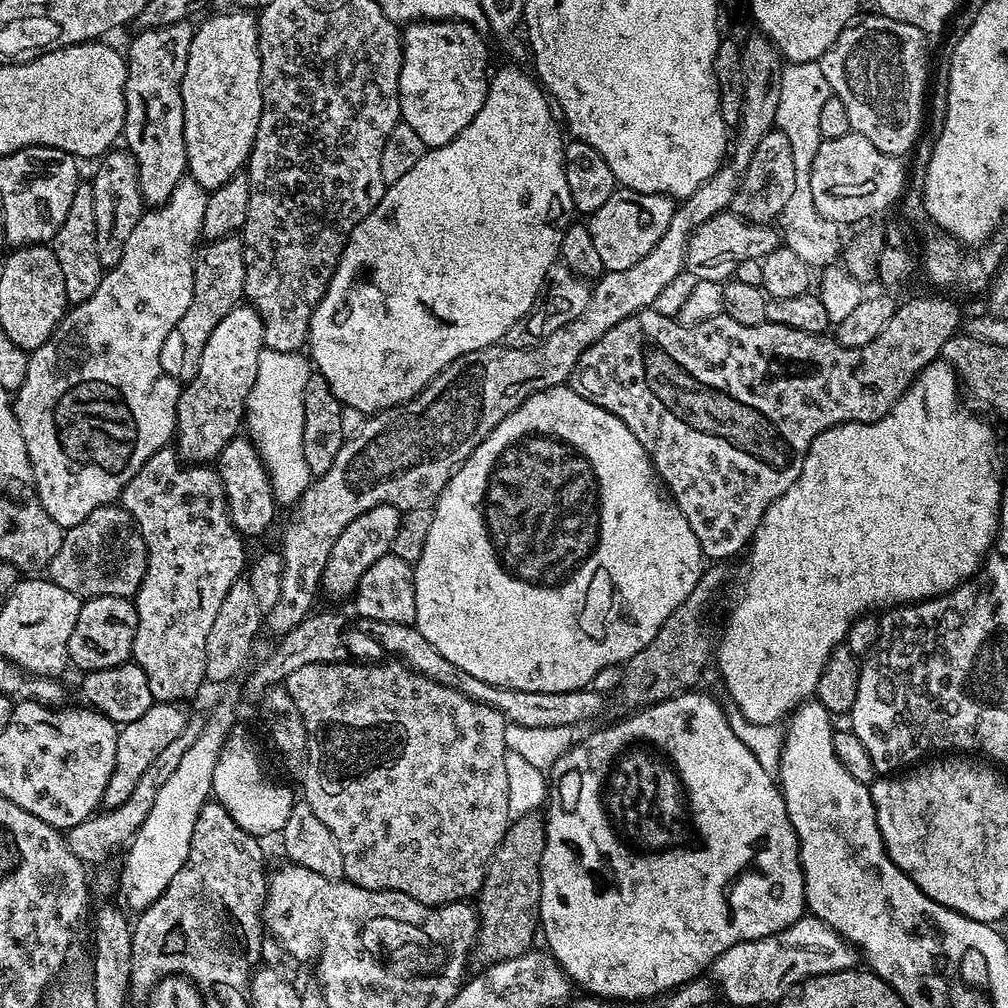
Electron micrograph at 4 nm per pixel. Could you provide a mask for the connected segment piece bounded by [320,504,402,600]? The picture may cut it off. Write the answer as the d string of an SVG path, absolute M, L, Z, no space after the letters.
M379 504L374 506L374 510L366 510L366 514L354 518L354 522L350 522L350 526L346 526L342 534L338 534L338 542L334 542L330 558L326 558L326 566L320 579L323 595L340 600L343 596L351 597L355 593L362 574L366 574L366 570L370 570L370 566L378 562L378 558L391 553L401 515L401 509L389 504Z

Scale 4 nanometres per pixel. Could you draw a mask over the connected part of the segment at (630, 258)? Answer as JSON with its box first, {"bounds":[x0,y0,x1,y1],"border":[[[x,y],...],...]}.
{"bounds":[586,187,673,271],"border":[[[617,187],[616,192],[610,194],[610,199],[603,206],[598,206],[598,210],[594,210],[586,220],[604,271],[627,270],[629,266],[634,266],[634,262],[646,258],[646,254],[658,246],[662,234],[666,234],[672,221],[673,207],[669,197]]]}

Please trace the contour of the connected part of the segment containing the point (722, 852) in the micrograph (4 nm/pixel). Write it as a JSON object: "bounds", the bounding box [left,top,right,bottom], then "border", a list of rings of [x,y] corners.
{"bounds":[539,690,806,1002],"border":[[[689,690],[683,692],[682,695],[674,697],[672,700],[663,700],[661,704],[651,704],[648,708],[641,708],[633,711],[625,720],[620,720],[617,724],[612,724],[609,728],[600,728],[597,732],[592,732],[584,741],[573,743],[568,752],[562,753],[557,761],[552,765],[551,775],[560,776],[560,783],[556,788],[560,791],[560,796],[556,797],[552,804],[552,814],[547,817],[546,831],[544,833],[544,853],[542,854],[542,862],[540,863],[540,920],[539,927],[542,929],[542,940],[546,943],[547,951],[552,953],[559,964],[564,968],[569,981],[573,985],[581,984],[585,993],[593,996],[601,997],[605,1000],[622,1000],[631,1002],[631,1000],[648,1000],[677,988],[682,987],[686,982],[693,980],[695,976],[705,975],[711,969],[712,963],[718,959],[723,952],[730,950],[730,946],[734,946],[740,940],[757,940],[758,938],[766,938],[770,934],[782,931],[786,926],[790,926],[794,922],[798,922],[801,916],[805,915],[806,905],[804,903],[804,871],[800,865],[800,857],[798,855],[798,845],[796,843],[796,831],[788,817],[786,810],[786,802],[784,794],[780,791],[777,781],[774,779],[773,773],[762,770],[762,766],[758,766],[758,758],[754,758],[754,754],[750,754],[750,750],[746,750],[746,746],[742,746],[742,742],[738,739],[738,734],[734,734],[734,730],[730,730],[730,722],[724,717],[724,710],[721,701],[718,699],[711,700],[708,696],[703,696],[700,690]]]}

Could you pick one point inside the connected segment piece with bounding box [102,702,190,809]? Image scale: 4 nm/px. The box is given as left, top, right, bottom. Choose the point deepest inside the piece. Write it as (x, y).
(139, 742)

